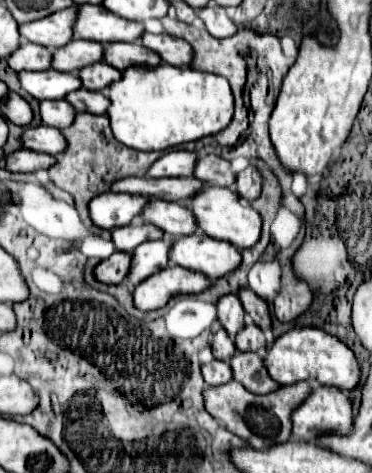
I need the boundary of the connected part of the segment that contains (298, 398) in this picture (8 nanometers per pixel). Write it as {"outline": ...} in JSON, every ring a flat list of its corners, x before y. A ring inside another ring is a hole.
{"outline":[[231,380,229,384,207,388,203,392,203,398,207,412,239,438,243,440,263,438,269,444,281,444,287,442,291,436,291,414,295,406,299,406,309,394,311,394,311,384,307,382,299,382,295,386,283,386,279,388,279,392,271,392,267,396,257,396,245,390,239,382]]}

